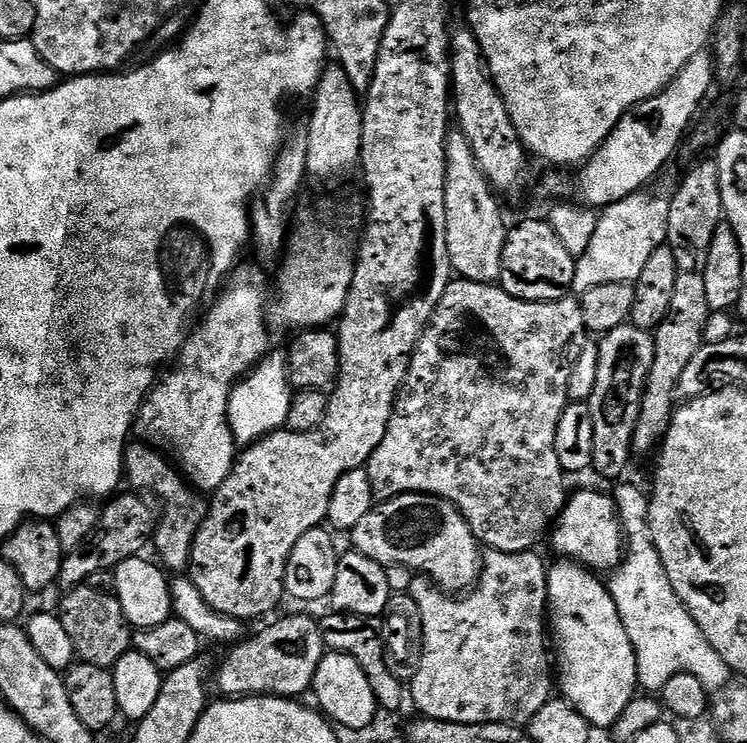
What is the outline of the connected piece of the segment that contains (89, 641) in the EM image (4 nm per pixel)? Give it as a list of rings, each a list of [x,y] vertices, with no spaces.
[[[88,583],[69,588],[63,595],[58,615],[62,626],[66,626],[66,634],[70,634],[70,642],[74,642],[77,657],[83,663],[112,670],[134,644],[134,628],[123,613],[119,599],[113,593],[94,590]]]

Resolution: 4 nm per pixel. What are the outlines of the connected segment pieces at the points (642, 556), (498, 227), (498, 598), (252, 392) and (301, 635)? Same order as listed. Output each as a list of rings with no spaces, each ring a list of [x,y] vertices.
[[[623,484],[614,492],[614,499],[626,533],[626,553],[620,566],[611,573],[612,580],[607,581],[607,586],[614,598],[614,606],[618,606],[622,626],[626,626],[626,634],[630,634],[634,646],[639,687],[645,693],[656,694],[666,682],[670,682],[670,678],[674,678],[674,674],[689,672],[699,678],[709,694],[719,693],[730,683],[728,663],[714,646],[710,646],[710,642],[706,642],[698,622],[694,622],[678,594],[674,594],[670,578],[666,578],[662,558],[648,529],[650,500],[645,489],[643,492],[632,484]]]
[[[449,131],[446,138],[446,246],[452,271],[459,279],[494,284],[500,279],[502,250],[506,246],[509,225],[504,224],[497,193],[466,142],[466,134]]]
[[[485,551],[482,556],[480,570],[480,583],[467,594],[449,594],[437,584],[432,583],[429,577],[420,574],[412,581],[410,595],[418,604],[421,614],[421,624],[424,635],[424,653],[420,656],[420,665],[415,665],[410,681],[410,700],[416,703],[416,708],[421,717],[442,722],[462,722],[463,724],[515,724],[523,725],[532,720],[542,706],[554,696],[554,664],[550,659],[550,648],[546,643],[546,613],[548,610],[548,570],[549,565],[539,556],[539,551],[531,552],[494,552]]]
[[[269,351],[268,355],[244,377],[243,380],[233,386],[228,403],[228,425],[232,436],[240,446],[249,446],[261,440],[263,436],[269,436],[271,432],[281,431],[288,423],[290,414],[290,402],[294,395],[292,383],[288,380],[288,358],[283,351]]]
[[[284,616],[281,620],[273,622],[269,628],[261,630],[257,636],[249,635],[247,638],[241,639],[235,646],[229,647],[228,652],[224,656],[224,661],[220,664],[220,669],[215,669],[214,672],[214,684],[220,687],[219,695],[224,698],[235,698],[237,696],[287,696],[289,698],[300,698],[303,697],[303,692],[307,693],[312,687],[312,679],[314,678],[314,670],[318,670],[318,662],[322,662],[324,653],[326,651],[324,646],[324,639],[322,638],[322,630],[320,629],[319,619],[313,618],[311,620],[308,616]]]

